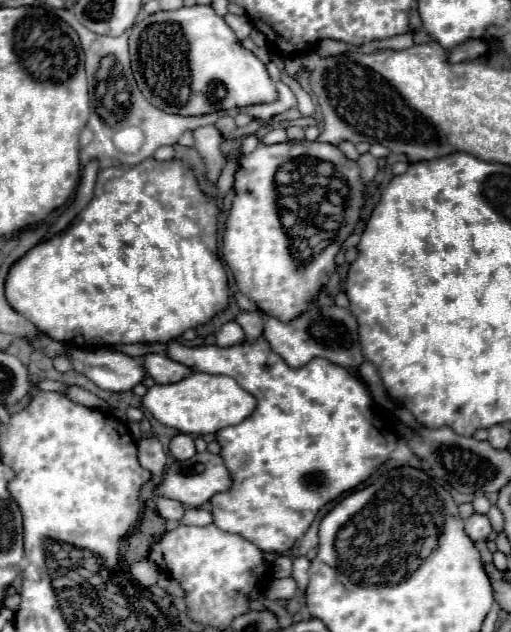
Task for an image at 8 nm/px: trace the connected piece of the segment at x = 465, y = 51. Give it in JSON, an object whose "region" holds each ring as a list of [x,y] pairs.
{"region":[[[469,40],[469,42],[465,42],[465,44],[461,44],[461,46],[457,46],[453,52],[451,52],[451,62],[461,62],[461,60],[475,60],[475,58],[479,58],[479,56],[483,56],[483,54],[487,54],[489,52],[489,46],[487,46],[487,42],[483,42],[483,40]]]}

